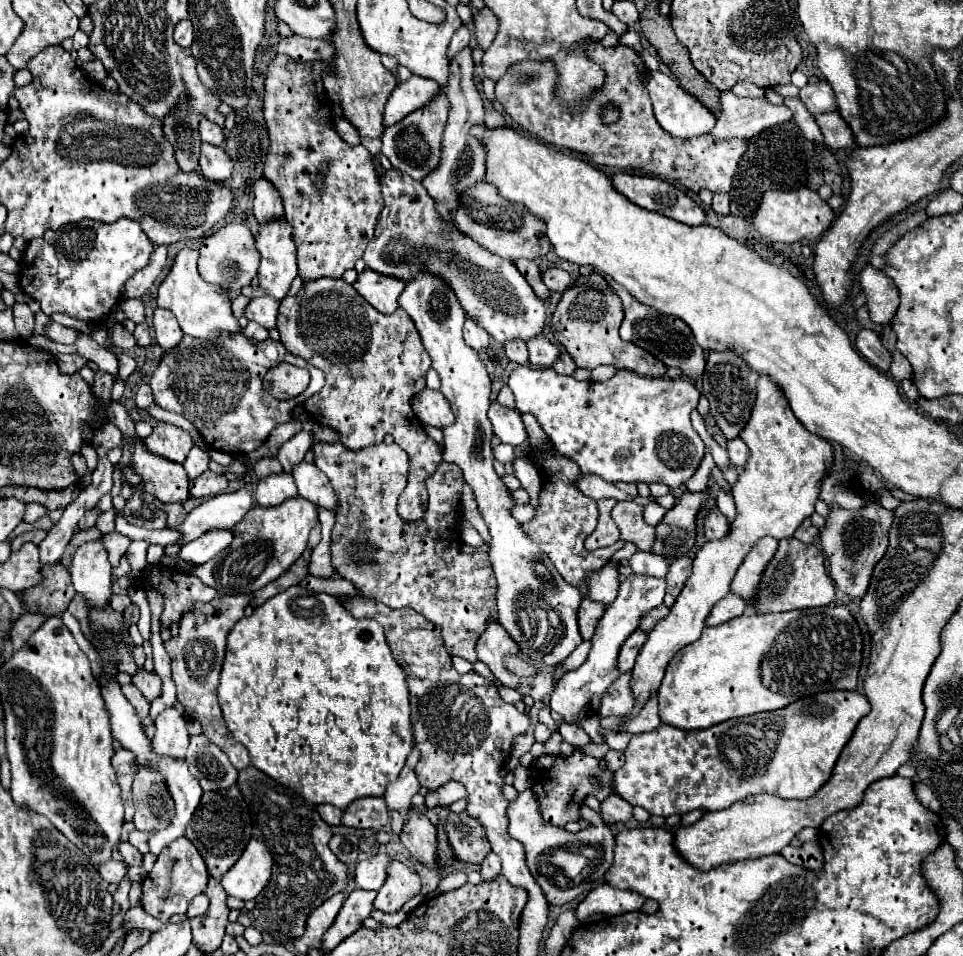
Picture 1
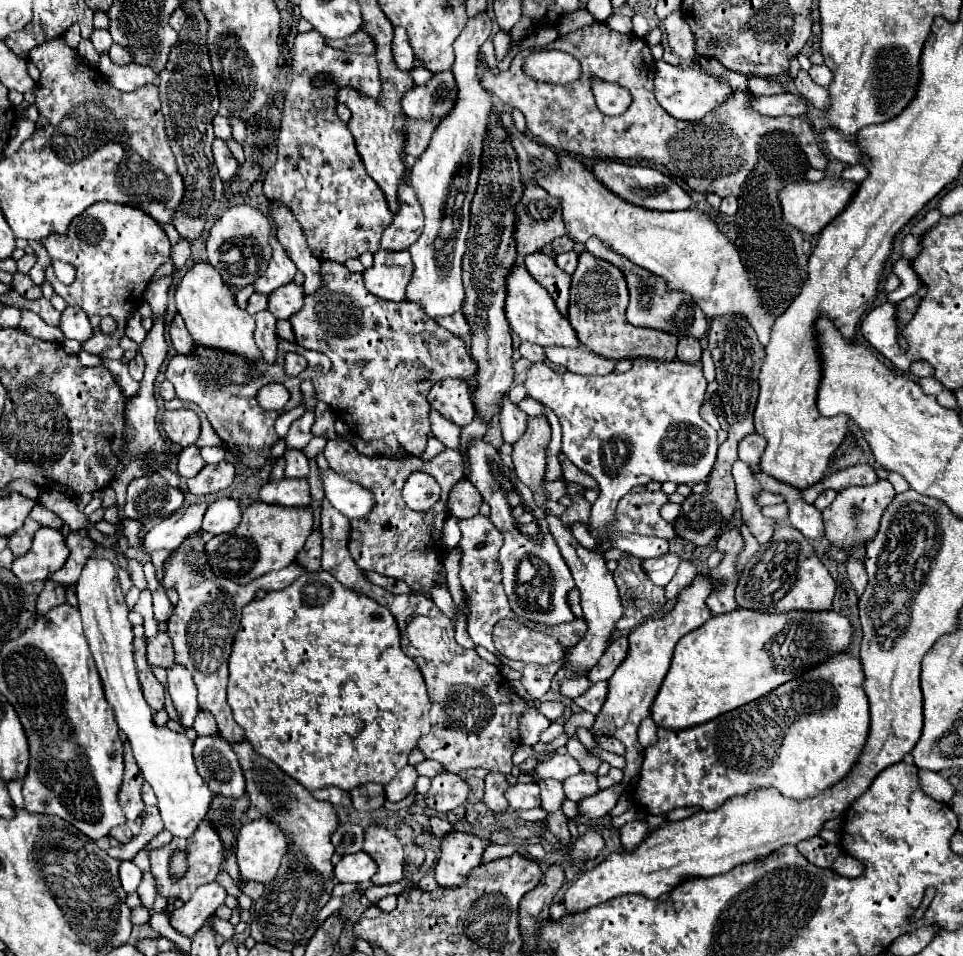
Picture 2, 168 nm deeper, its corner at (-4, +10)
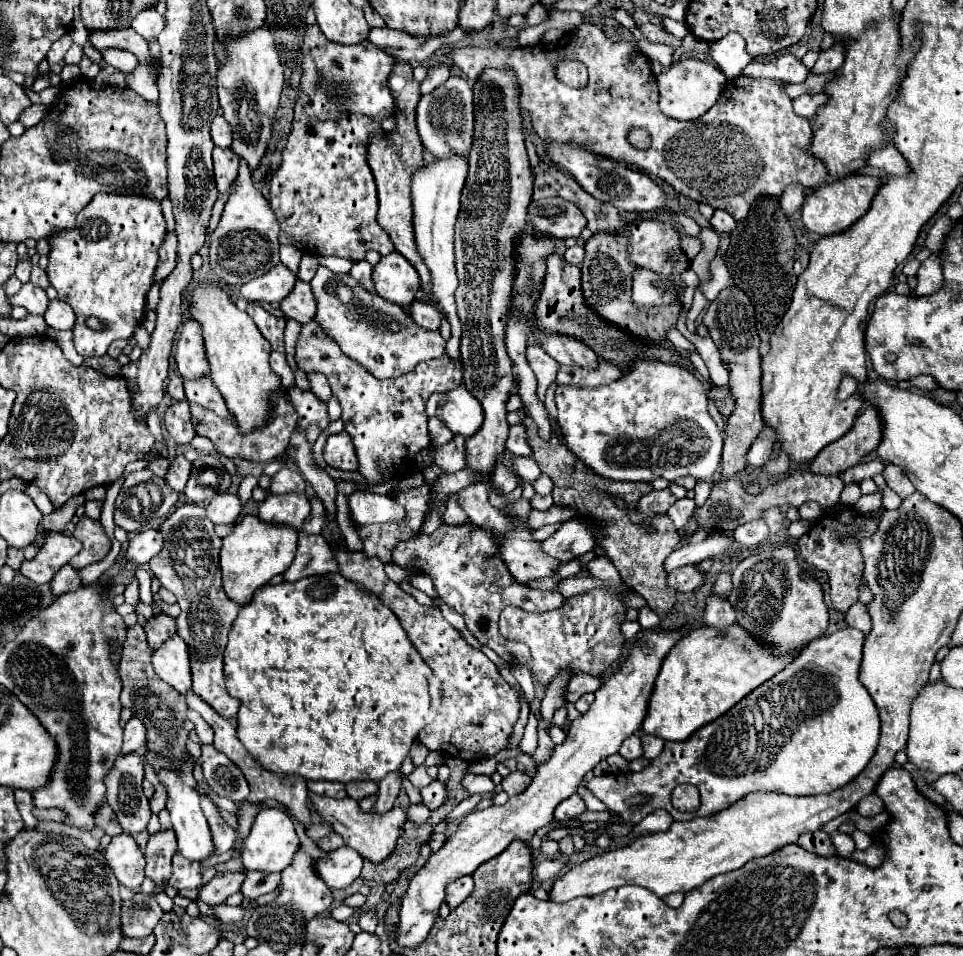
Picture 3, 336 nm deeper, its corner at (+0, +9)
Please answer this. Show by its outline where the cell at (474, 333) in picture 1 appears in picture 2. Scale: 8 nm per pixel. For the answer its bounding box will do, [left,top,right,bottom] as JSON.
[436,312,470,338]

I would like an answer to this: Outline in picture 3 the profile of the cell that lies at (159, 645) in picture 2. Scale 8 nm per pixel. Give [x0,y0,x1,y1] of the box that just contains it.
[146,615,176,651]

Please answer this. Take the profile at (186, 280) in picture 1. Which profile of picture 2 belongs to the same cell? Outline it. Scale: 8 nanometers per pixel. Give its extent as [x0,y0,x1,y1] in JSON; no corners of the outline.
[176,262,262,362]

